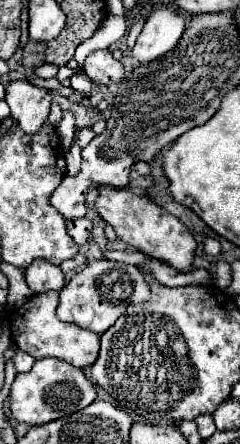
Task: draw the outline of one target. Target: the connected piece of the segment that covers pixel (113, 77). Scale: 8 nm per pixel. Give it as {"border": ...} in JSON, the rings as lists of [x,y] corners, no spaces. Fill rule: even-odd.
{"border":[[[109,50],[91,52],[83,62],[83,70],[99,86],[111,86],[125,78],[123,64],[115,60]]]}

